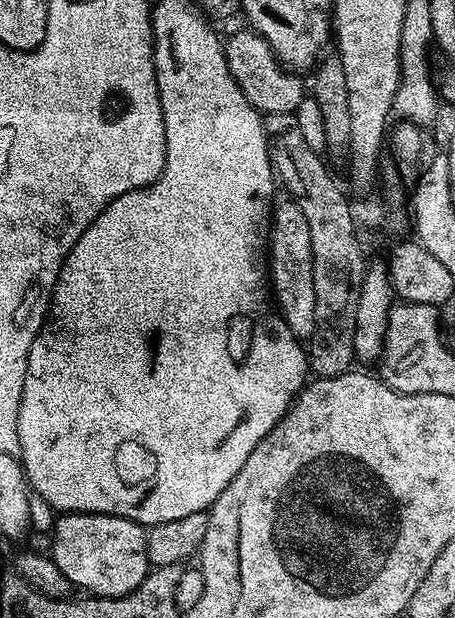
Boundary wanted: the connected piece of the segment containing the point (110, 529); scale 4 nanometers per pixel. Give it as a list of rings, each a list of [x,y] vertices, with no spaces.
[[[62,513],[57,516],[54,520],[54,525],[52,528],[52,536],[54,535],[54,540],[50,543],[50,548],[48,548],[48,554],[54,563],[60,569],[60,573],[64,573],[64,577],[68,577],[68,581],[75,588],[83,587],[83,592],[89,593],[94,597],[101,597],[103,599],[115,599],[121,595],[127,595],[133,591],[138,590],[139,585],[146,580],[146,575],[152,569],[150,566],[150,558],[146,552],[146,531],[144,530],[142,524],[133,523],[128,521],[124,517],[116,517],[115,515],[76,515],[73,513]]]

